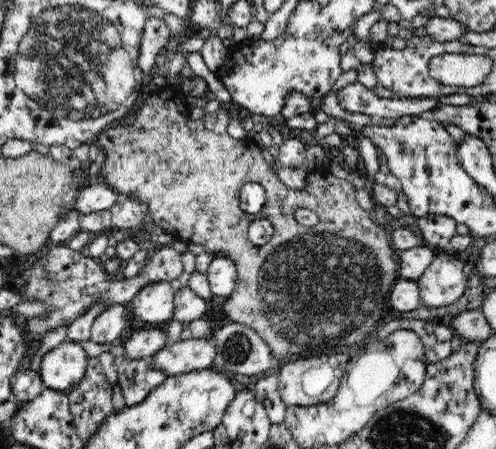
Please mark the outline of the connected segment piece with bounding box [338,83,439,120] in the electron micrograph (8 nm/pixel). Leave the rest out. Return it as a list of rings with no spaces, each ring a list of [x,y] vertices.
[[[359,83],[344,86],[338,91],[338,101],[346,112],[369,114],[375,119],[391,118],[392,120],[403,116],[418,116],[439,105],[438,101],[429,100],[428,97],[382,98]]]

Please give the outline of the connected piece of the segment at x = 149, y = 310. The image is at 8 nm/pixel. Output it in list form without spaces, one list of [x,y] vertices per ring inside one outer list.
[[[170,282],[146,284],[128,304],[131,315],[155,326],[167,325],[173,316],[174,294]]]

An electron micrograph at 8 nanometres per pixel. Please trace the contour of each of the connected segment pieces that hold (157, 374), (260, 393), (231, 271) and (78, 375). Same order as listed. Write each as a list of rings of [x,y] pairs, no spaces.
[[[126,358],[116,363],[116,369],[117,384],[123,388],[126,404],[130,406],[142,402],[146,394],[155,386],[162,384],[168,376],[163,370],[151,368],[150,358],[136,360]]]
[[[272,374],[257,380],[253,392],[256,400],[267,410],[271,423],[282,423],[287,404],[281,399],[276,375]]]
[[[213,257],[206,275],[211,293],[216,296],[227,298],[238,285],[236,265],[228,257]]]
[[[66,340],[40,357],[40,370],[44,386],[67,392],[84,378],[87,360],[84,348],[77,342]]]

